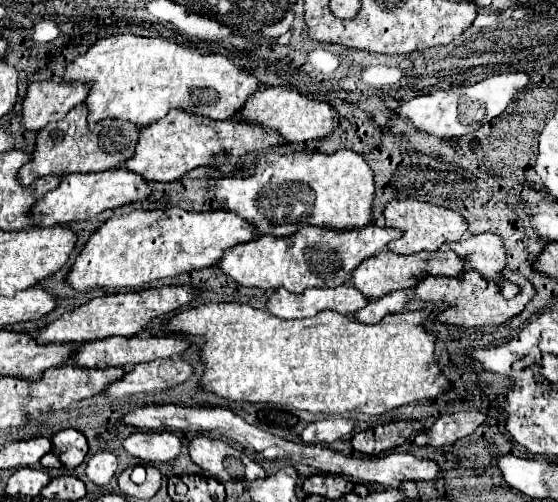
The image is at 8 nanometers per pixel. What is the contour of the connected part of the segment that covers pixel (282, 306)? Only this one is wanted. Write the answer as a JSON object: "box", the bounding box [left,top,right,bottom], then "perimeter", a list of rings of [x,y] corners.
{"box":[266,284,366,320],"perimeter":[[[342,284],[338,288],[310,288],[302,294],[286,292],[286,288],[276,290],[268,302],[266,310],[270,310],[272,316],[280,320],[294,320],[294,318],[306,318],[314,316],[320,310],[334,310],[340,314],[352,314],[354,310],[366,306],[366,300],[354,286]]]}

